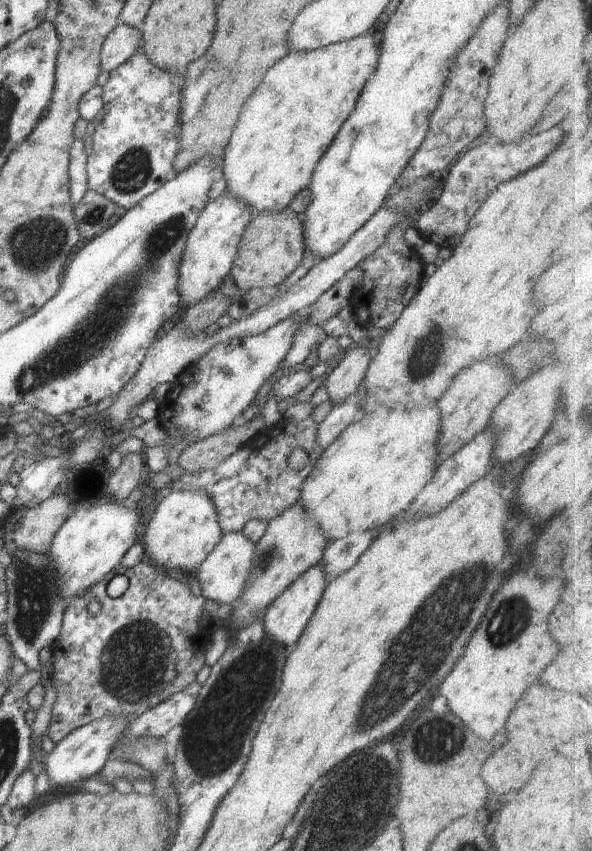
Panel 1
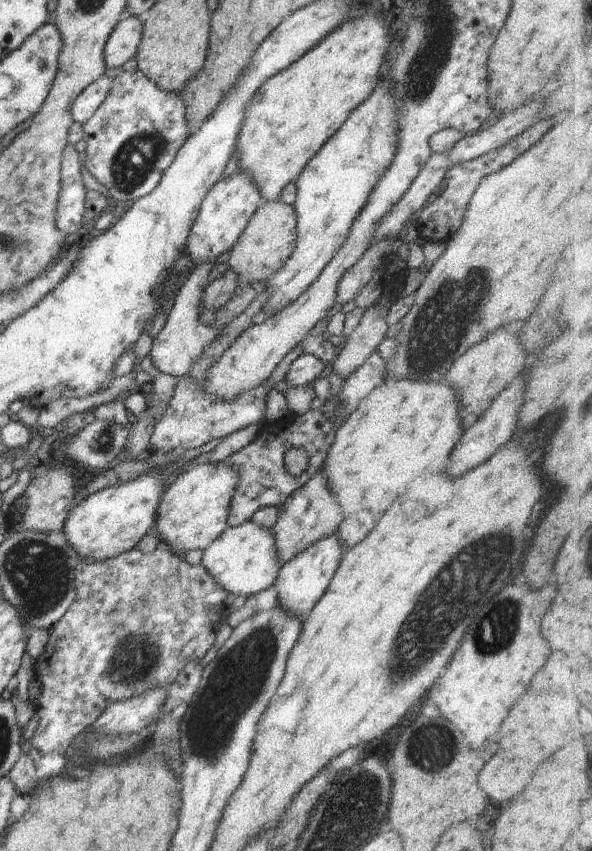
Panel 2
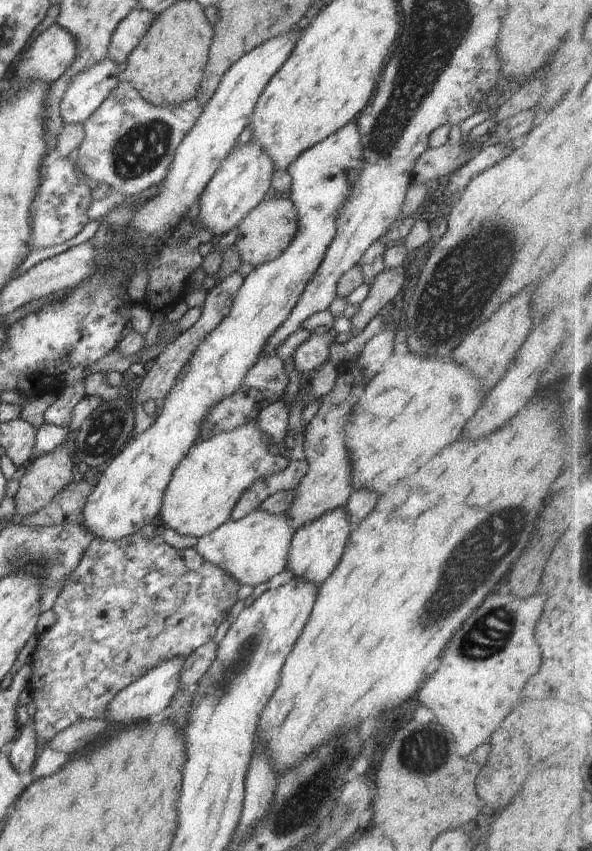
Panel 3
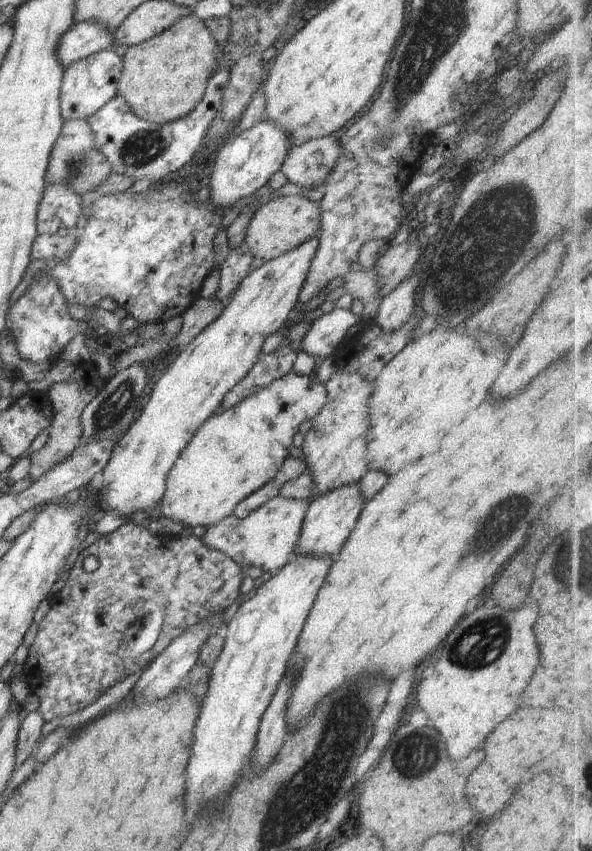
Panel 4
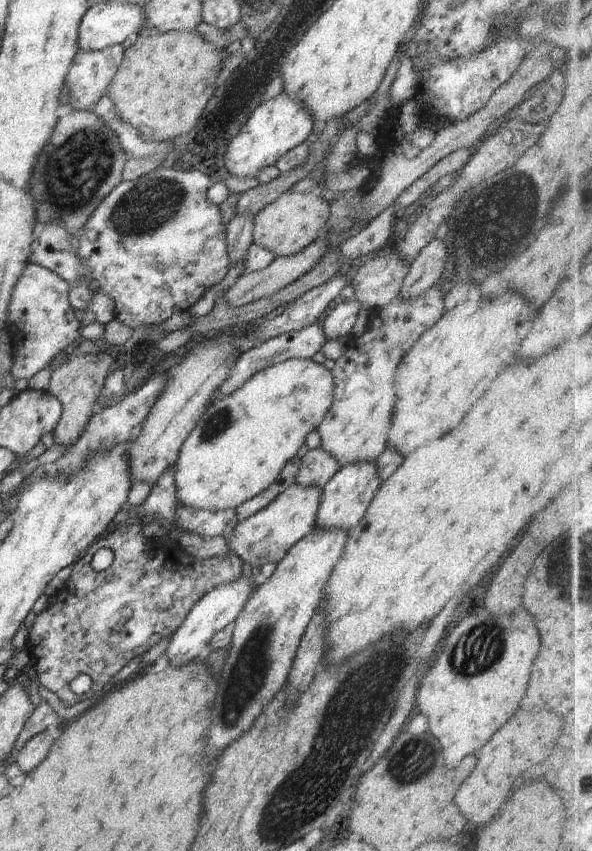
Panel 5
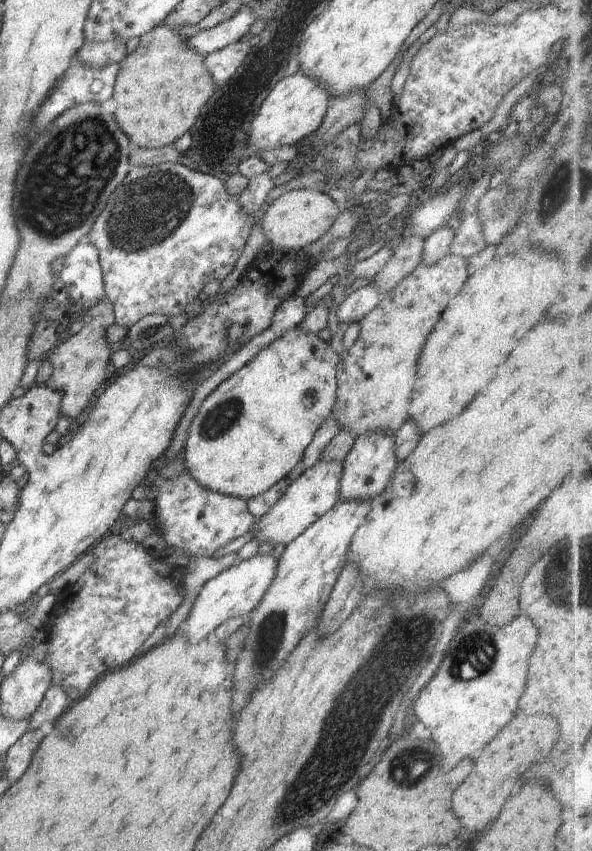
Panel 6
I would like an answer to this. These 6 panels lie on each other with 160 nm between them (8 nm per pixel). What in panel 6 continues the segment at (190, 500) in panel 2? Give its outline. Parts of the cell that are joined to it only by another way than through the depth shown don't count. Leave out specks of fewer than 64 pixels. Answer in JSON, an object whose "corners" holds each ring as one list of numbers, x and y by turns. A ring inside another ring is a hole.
{"corners":[[299,325,276,338,270,346,264,346,264,350,260,350,246,366,204,398,188,428,184,444,185,470,200,482,200,486,246,501,286,479,301,461,306,446,312,442,322,422,333,412,338,390,335,370,338,355,330,342,324,342,314,334,306,334]]}

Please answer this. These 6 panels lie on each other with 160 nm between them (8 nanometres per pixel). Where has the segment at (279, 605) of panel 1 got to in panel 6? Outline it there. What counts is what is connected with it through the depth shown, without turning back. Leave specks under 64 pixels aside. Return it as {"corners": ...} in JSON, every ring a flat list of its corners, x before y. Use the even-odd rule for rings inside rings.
{"corners":[[380,430,362,434,355,440,352,449,343,461,340,500,372,500,378,494,382,494,388,487,388,482,391,482,398,463,395,434,384,434]]}

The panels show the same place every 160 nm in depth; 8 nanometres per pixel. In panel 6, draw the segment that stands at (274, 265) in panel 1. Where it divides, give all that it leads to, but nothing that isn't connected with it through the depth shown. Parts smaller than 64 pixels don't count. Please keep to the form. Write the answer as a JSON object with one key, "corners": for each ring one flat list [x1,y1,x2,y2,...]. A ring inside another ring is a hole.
{"corners":[[295,189,272,202,261,220,262,232,273,246,282,246,285,250,303,250,329,232,338,214,338,204,326,192]]}

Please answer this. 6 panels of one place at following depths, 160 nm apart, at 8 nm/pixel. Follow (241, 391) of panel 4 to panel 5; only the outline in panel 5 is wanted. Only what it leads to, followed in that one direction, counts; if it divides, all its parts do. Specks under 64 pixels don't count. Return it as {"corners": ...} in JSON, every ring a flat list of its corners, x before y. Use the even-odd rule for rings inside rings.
{"corners":[[312,323,300,330,293,330,287,333,279,334,275,337,270,337,264,341,261,346,257,346,242,352,239,360,229,372,228,380,219,388,221,397,227,397,233,392,236,392,249,378,252,378,254,373,263,371,265,368,271,367,276,363,281,363,290,359,310,359,316,352,322,350,322,346,327,341,323,328]]}

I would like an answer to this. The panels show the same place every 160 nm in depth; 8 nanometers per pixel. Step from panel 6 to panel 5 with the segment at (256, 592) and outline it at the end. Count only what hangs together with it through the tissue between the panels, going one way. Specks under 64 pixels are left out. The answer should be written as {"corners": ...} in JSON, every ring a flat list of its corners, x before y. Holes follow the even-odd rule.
{"corners":[[251,576,250,578,240,577,233,583,217,586,192,607,182,626,171,636,165,650,166,658,173,667,181,667,190,661,198,660,200,652,206,648,212,637,223,631,229,624,233,624,249,601,251,594,256,590,256,588,252,589,252,583,253,577]]}

